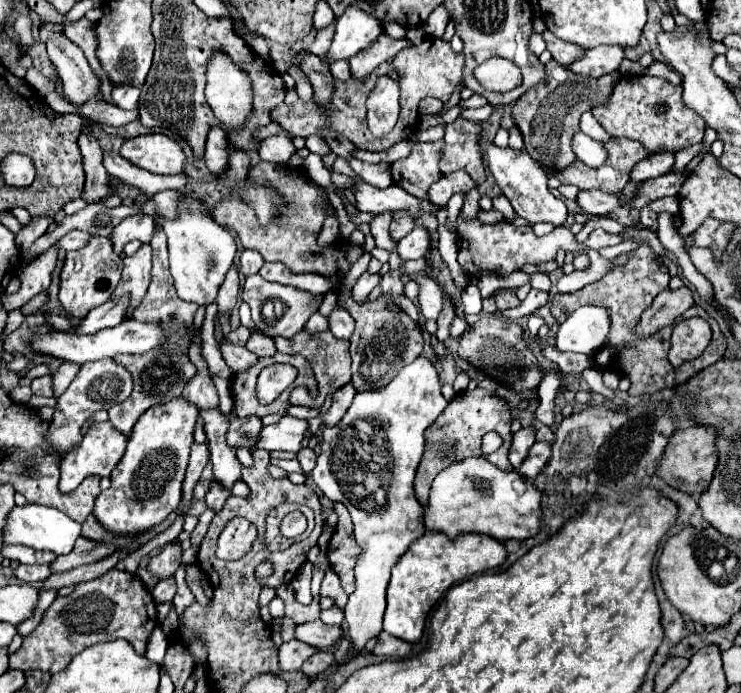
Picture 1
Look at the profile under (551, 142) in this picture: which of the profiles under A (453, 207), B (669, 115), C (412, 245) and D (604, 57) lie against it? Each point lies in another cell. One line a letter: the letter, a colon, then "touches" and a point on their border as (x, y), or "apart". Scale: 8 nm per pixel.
A: apart
B: touches (609, 94)
C: apart
D: touches (587, 76)

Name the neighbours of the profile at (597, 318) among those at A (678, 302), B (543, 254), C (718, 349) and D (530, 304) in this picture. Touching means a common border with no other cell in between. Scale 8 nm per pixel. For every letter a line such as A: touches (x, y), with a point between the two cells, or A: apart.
A: apart
B: apart
C: touches (594, 306)
D: apart

